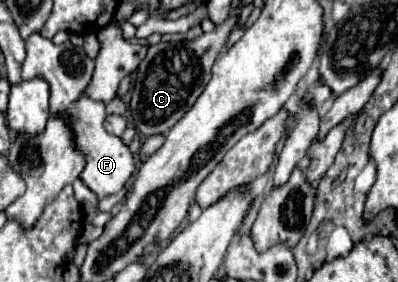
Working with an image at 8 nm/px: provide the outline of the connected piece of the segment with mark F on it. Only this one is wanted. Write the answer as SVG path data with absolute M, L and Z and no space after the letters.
M32 33L26 39L26 59L22 65L22 79L44 77L50 83L50 113L68 113L68 121L76 133L76 145L86 153L86 167L80 173L80 179L96 193L102 201L104 197L122 191L130 175L134 173L134 155L120 137L106 133L104 103L90 101L82 95L84 87L90 83L94 71L94 61L84 53L82 47L74 47L70 41L56 45L40 33Z

